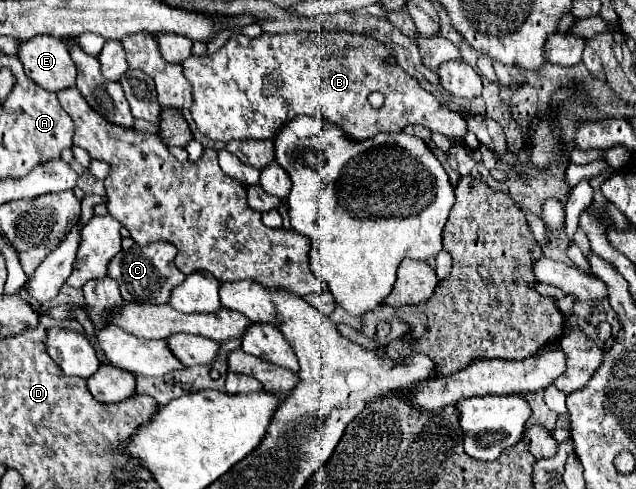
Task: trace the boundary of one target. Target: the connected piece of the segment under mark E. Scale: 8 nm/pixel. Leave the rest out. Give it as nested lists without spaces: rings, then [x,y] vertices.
[[[30,38],[30,42],[20,42],[18,46],[18,60],[22,62],[26,74],[42,88],[50,92],[58,92],[76,84],[76,66],[68,54],[68,48],[58,38]]]

